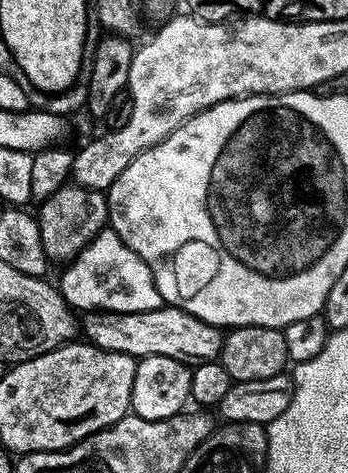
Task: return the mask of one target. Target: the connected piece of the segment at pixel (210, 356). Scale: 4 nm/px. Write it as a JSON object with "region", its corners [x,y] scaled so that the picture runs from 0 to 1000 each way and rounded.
{"region":[[[466,649],[445,658],[397,662],[293,662],[256,658],[230,672],[227,696],[244,702],[241,719],[296,742],[336,742],[382,757],[480,751],[534,767],[609,763],[635,744],[641,704],[626,689],[583,683],[523,653]]]}

